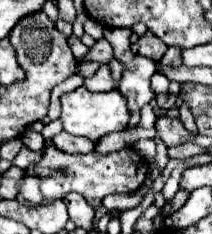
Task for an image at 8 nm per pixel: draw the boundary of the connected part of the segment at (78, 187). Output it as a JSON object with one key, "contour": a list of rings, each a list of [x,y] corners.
{"contour":[[[47,146],[39,164],[33,166],[35,176],[39,178],[41,204],[65,198],[69,192],[79,192],[93,208],[101,206],[103,196],[119,192],[137,192],[143,186],[147,176],[147,162],[133,150],[123,148],[107,156],[89,152],[89,154],[65,154],[53,146]]]}

